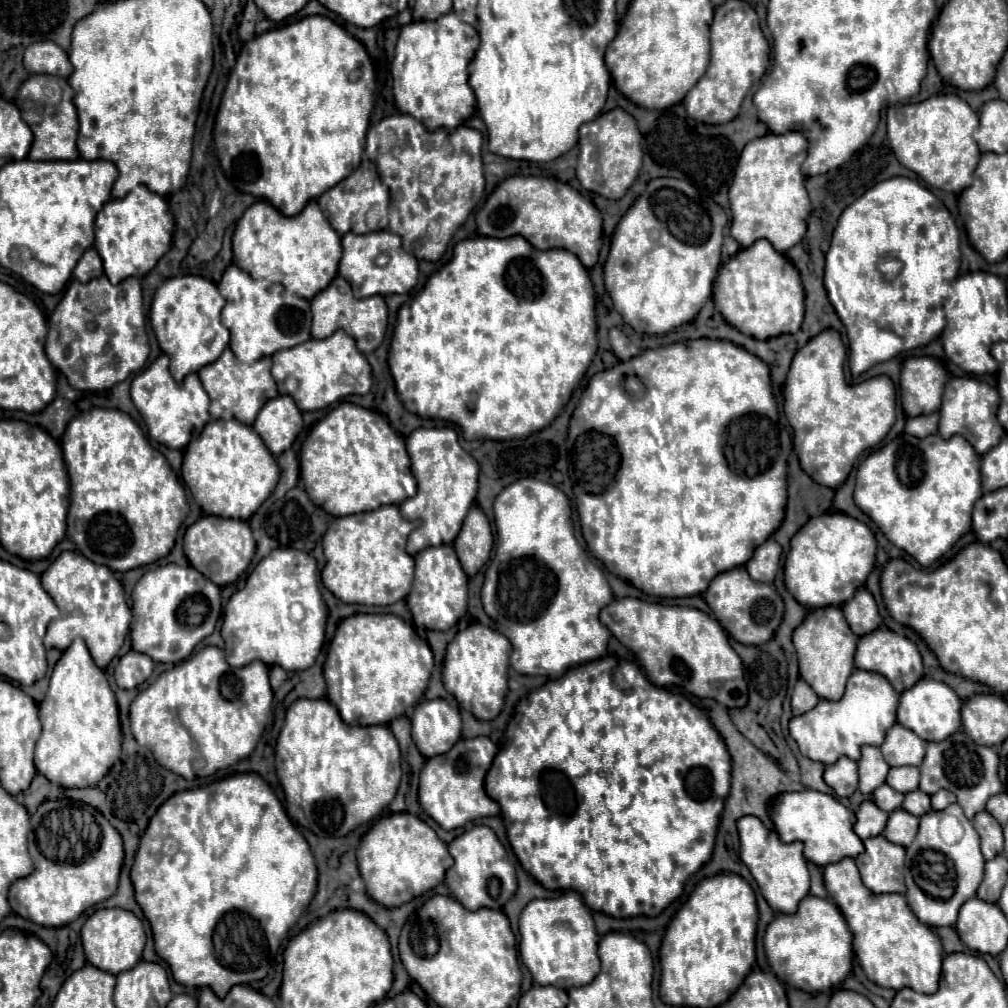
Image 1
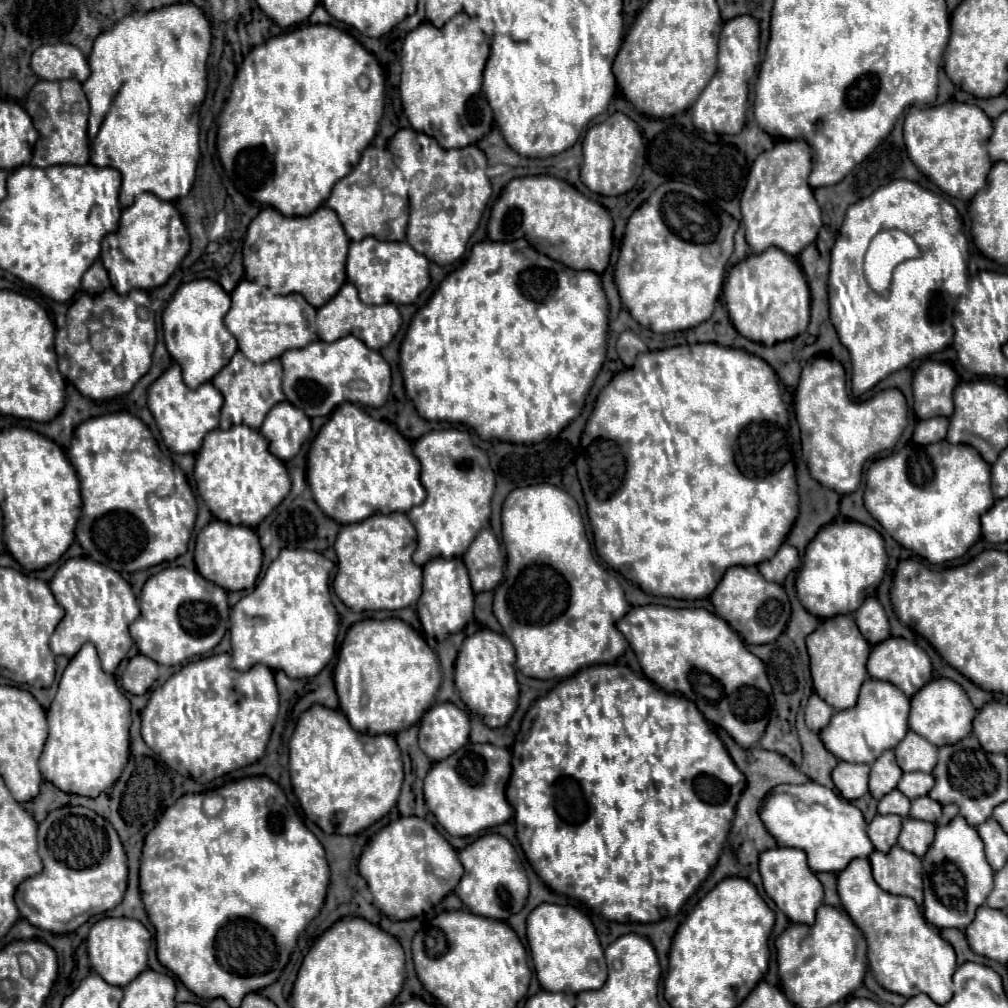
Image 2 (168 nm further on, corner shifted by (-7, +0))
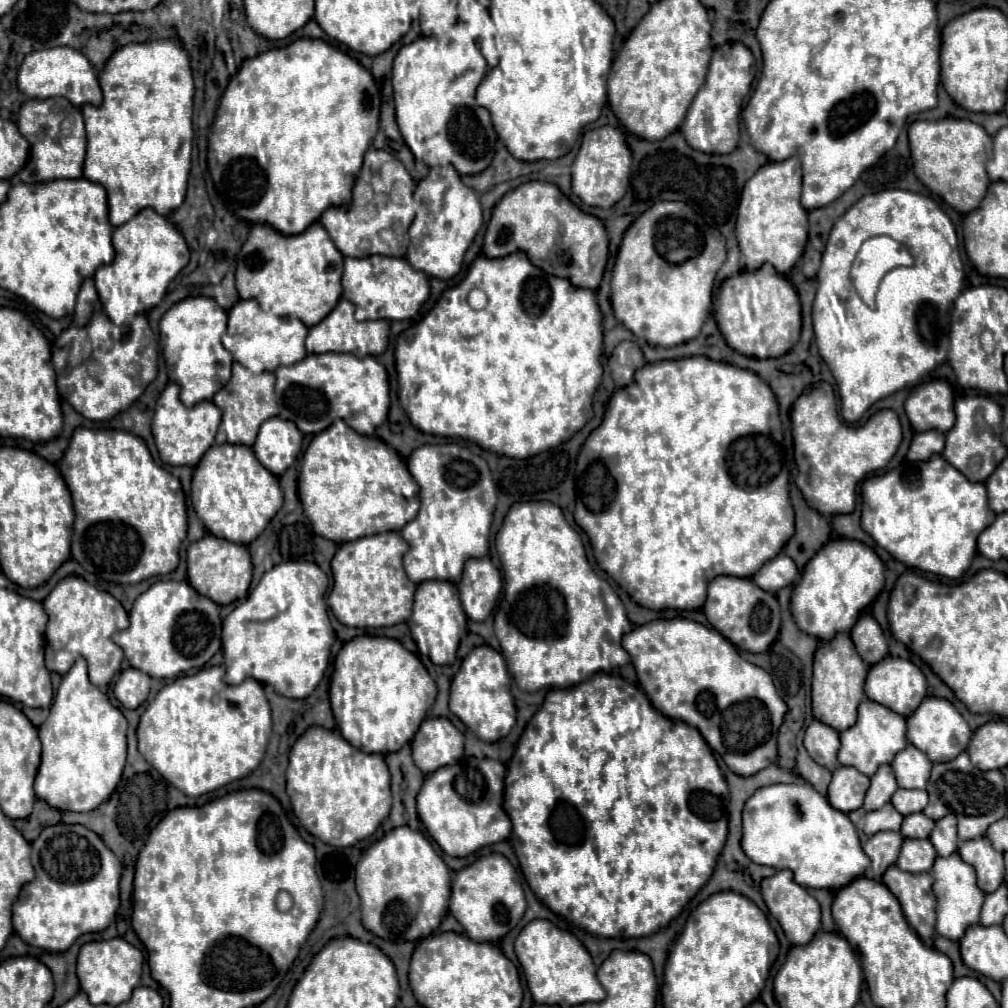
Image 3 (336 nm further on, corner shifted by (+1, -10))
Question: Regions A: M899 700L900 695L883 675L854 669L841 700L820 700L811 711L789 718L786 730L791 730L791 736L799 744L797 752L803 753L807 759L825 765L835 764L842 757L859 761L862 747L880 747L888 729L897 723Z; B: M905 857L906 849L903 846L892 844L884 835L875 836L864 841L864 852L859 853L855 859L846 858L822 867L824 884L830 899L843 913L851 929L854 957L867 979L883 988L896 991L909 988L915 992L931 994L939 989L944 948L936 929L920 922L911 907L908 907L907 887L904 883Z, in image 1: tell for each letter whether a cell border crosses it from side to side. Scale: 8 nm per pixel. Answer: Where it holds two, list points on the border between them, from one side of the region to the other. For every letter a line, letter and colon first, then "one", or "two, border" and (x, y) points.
A: one
B: two, border (855, 859), (854, 863), (861, 880), (874, 893), (895, 892), (905, 895)

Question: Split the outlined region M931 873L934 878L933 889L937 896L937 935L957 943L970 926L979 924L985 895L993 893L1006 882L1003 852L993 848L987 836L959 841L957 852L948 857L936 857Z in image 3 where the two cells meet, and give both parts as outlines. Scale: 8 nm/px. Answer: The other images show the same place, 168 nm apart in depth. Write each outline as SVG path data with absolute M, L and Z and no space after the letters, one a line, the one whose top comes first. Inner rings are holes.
M987 836L959 841L957 853L975 871L975 882L985 895L1006 882L1003 852L993 848Z
M957 852L948 857L937 856L931 873L934 878L933 889L937 896L937 935L959 943L970 926L979 924L985 894L975 882L975 871L962 861Z

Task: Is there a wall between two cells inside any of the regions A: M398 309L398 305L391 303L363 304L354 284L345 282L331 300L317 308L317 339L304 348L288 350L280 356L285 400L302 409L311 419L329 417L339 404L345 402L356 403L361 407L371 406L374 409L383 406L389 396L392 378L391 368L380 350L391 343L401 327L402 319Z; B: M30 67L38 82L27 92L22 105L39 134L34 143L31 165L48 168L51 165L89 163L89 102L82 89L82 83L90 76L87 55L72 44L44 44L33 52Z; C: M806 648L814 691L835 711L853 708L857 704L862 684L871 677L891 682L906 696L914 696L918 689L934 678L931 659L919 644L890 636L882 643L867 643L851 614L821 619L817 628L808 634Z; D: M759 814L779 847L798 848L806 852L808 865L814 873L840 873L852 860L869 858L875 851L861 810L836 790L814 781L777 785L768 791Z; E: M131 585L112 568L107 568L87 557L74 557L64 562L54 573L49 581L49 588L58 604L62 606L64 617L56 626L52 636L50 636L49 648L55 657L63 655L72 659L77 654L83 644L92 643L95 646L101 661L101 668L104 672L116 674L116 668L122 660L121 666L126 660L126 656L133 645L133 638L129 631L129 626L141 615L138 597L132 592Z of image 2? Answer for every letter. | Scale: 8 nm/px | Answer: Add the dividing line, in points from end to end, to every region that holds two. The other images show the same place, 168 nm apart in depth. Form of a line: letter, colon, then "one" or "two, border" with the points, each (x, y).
A: two, border (317, 339), (330, 341), (351, 332), (370, 348), (379, 351)
B: two, border (38, 79), (54, 80), (71, 77), (81, 83)
C: two, border (871, 645), (865, 663), (869, 676)
D: one
E: one

